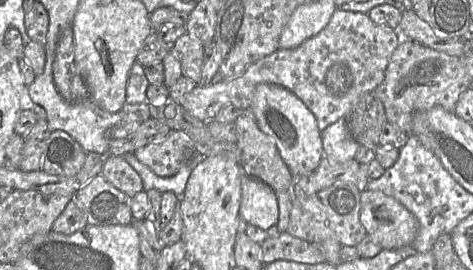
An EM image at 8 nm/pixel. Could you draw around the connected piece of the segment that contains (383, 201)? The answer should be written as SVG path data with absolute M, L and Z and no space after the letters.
M378 190L361 191L360 222L372 241L386 250L411 245L419 228L404 205Z

